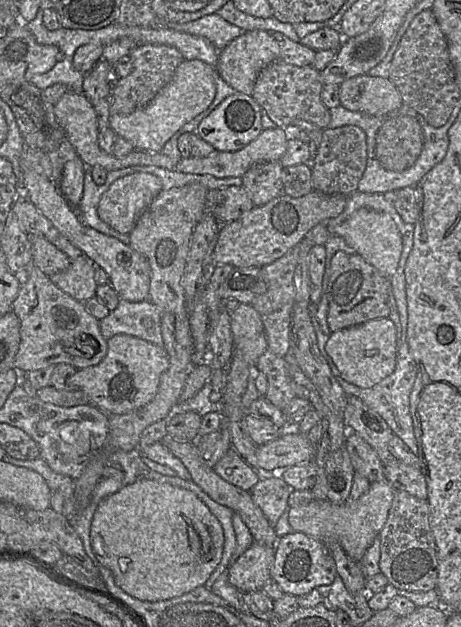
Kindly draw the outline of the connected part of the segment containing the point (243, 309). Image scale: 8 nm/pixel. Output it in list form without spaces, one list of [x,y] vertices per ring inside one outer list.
[[[240,304],[231,312],[231,326],[234,347],[254,367],[258,358],[268,349],[261,315],[252,304]]]

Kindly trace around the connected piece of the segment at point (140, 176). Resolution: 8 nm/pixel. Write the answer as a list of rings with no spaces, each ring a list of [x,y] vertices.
[[[134,172],[120,177],[102,194],[97,207],[97,214],[102,221],[119,233],[129,234],[141,213],[151,204],[161,190],[163,189],[160,179],[150,173]]]

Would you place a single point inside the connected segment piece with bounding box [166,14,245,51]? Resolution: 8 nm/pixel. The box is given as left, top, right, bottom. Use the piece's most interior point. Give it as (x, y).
(218, 31)

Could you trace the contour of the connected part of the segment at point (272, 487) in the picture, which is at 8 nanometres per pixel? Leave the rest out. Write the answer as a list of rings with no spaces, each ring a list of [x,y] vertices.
[[[280,477],[260,478],[250,489],[255,504],[271,524],[275,526],[284,512],[290,508],[288,498],[293,490]]]

